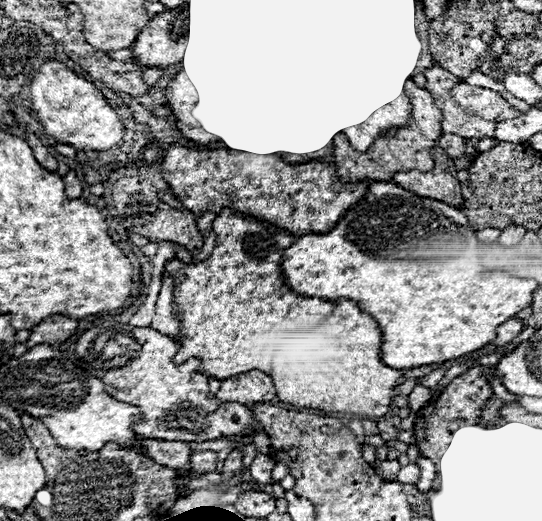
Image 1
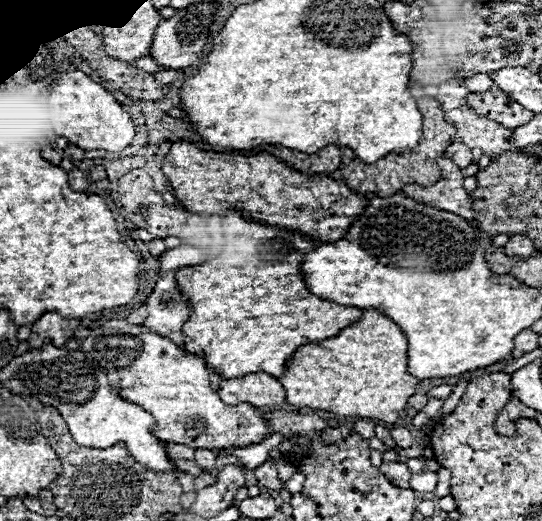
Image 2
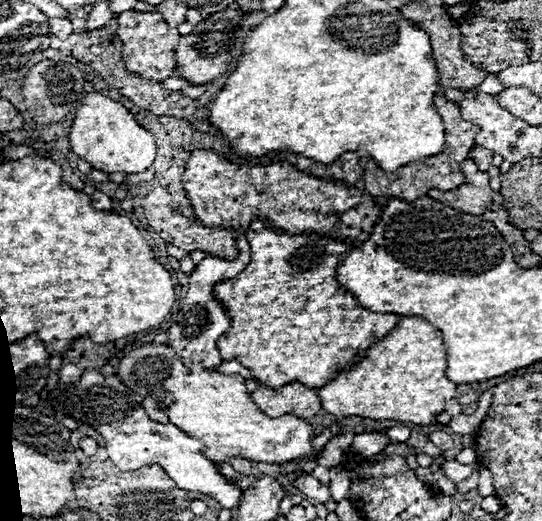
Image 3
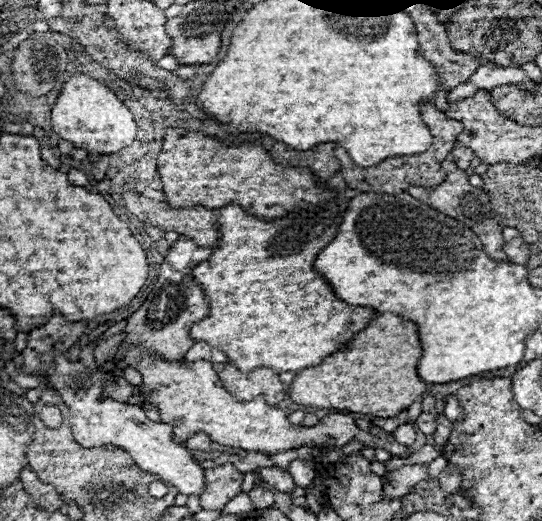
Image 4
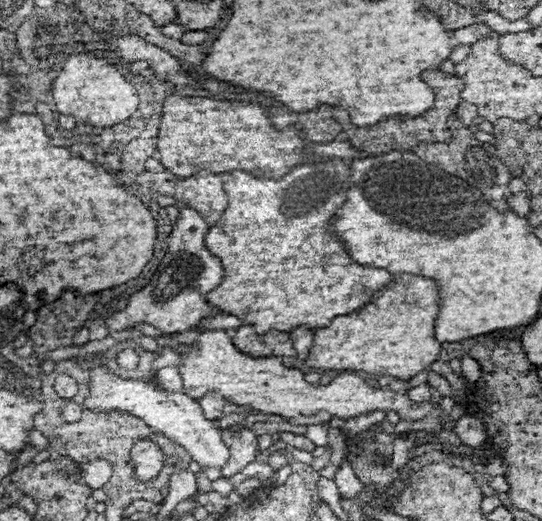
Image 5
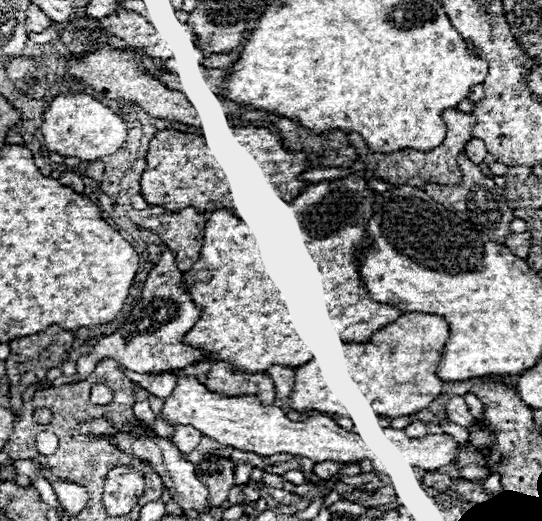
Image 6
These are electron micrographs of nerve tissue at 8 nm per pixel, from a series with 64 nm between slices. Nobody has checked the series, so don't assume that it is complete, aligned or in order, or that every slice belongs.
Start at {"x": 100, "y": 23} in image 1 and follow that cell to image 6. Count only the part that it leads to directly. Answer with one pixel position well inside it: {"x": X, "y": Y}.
{"x": 159, "y": 44}

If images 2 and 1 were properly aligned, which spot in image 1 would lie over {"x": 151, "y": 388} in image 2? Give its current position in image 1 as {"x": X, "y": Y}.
{"x": 149, "y": 388}

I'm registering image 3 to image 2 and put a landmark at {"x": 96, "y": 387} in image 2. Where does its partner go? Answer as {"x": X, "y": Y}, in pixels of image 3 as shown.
{"x": 131, "y": 408}

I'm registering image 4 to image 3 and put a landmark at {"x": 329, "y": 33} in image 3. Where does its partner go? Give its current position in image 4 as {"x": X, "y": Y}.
{"x": 314, "y": 24}

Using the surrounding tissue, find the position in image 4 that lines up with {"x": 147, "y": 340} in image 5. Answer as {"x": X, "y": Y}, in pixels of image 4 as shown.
{"x": 135, "y": 369}

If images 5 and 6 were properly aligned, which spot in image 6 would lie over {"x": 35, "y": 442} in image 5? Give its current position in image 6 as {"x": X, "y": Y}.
{"x": 11, "y": 471}

